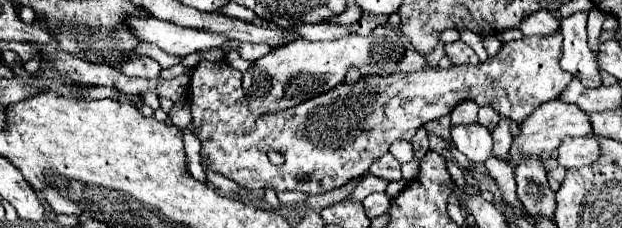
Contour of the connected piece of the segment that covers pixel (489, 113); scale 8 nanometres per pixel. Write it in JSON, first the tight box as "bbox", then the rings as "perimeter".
{"bbox":[479,107,501,131],"perimeter":[[[481,107],[479,109],[479,123],[483,127],[487,127],[489,131],[493,131],[493,125],[497,125],[497,121],[501,121],[501,117],[491,107]]]}

